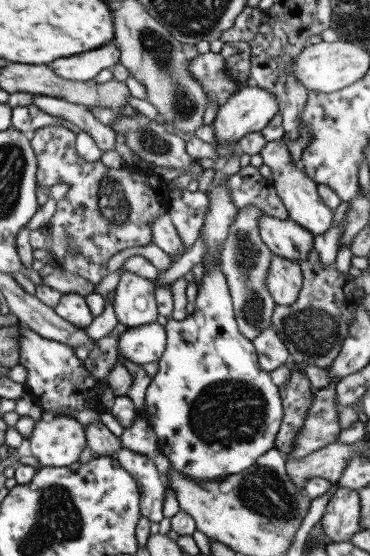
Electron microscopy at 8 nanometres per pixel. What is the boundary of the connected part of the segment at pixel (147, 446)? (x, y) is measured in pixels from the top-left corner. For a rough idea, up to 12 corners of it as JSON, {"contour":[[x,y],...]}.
{"contour":[[142,415],[123,428],[123,448],[152,456],[157,436]]}

